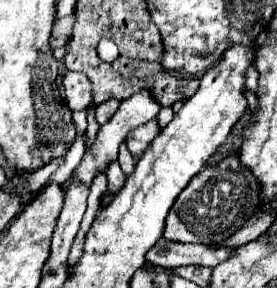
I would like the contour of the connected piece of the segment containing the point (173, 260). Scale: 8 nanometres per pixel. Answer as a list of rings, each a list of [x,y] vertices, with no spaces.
[[[161,237],[147,253],[145,259],[153,265],[161,267],[179,267],[179,265],[205,265],[205,267],[215,267],[217,263],[225,261],[233,251],[229,249],[215,249],[215,247],[205,247],[205,245],[185,245],[185,243],[175,243],[167,241]]]

